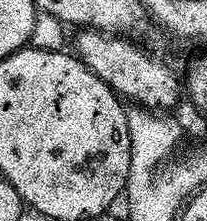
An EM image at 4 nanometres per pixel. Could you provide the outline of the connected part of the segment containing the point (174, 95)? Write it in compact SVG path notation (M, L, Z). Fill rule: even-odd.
M85 29L84 34L76 42L75 53L81 62L89 66L98 77L108 85L111 90L121 99L129 100L135 105L143 106L145 110L154 110L157 112L172 112L172 109L180 102L180 94L182 98L182 78L175 74L170 67L164 62L155 62L146 51L140 46L135 46L135 41L129 40L124 36L113 36L110 34L102 34L98 30Z

